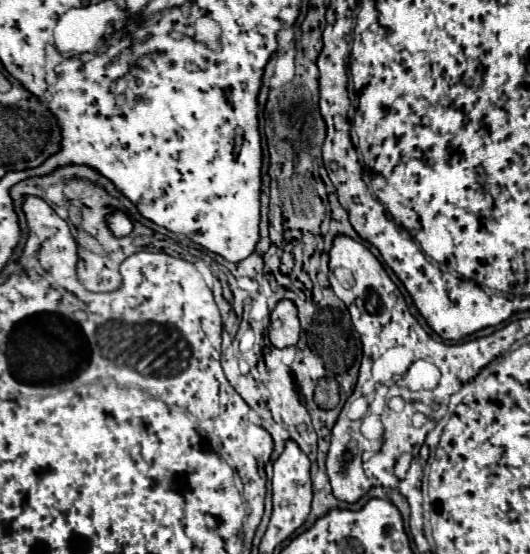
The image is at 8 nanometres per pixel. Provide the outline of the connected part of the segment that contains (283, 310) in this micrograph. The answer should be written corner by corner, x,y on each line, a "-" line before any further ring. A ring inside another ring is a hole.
280,300
278,306
272,310
270,318
270,342
276,348
296,346
300,334
296,306
290,300

